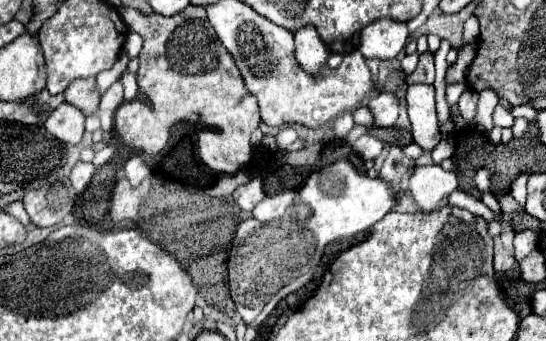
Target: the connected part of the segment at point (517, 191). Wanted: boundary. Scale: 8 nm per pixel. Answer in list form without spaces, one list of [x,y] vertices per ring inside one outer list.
[[[520,174],[514,182],[512,182],[512,190],[510,194],[516,198],[516,202],[520,206],[526,204],[526,180],[528,180],[528,174]]]

